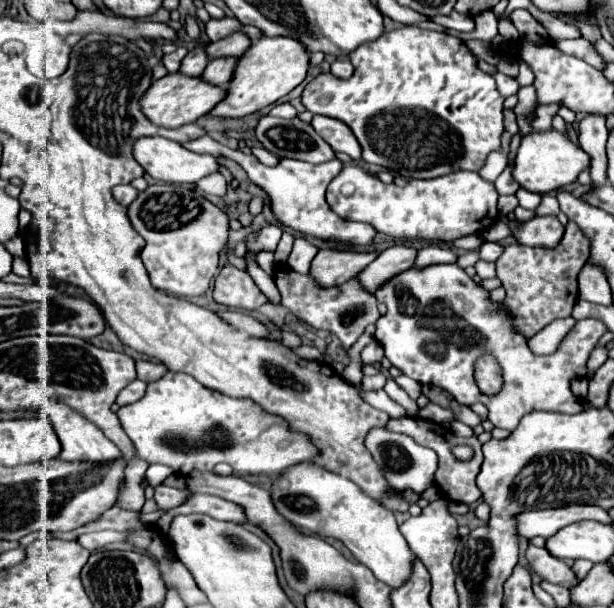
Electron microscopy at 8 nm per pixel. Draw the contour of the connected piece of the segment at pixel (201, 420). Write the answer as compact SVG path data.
M168 372L162 380L148 384L146 396L138 402L132 402L128 406L122 406L118 410L120 424L133 442L136 458L146 460L148 464L166 464L172 470L180 474L188 474L194 468L196 470L212 470L216 464L226 462L234 468L236 474L280 474L286 468L306 462L314 456L318 456L318 450L314 450L314 444L308 440L308 436L290 432L286 428L284 420L278 420L276 416L264 414L258 404L250 400L238 400L224 396L220 392L214 392L206 386L202 386L198 380L194 380L190 374L174 374Z

